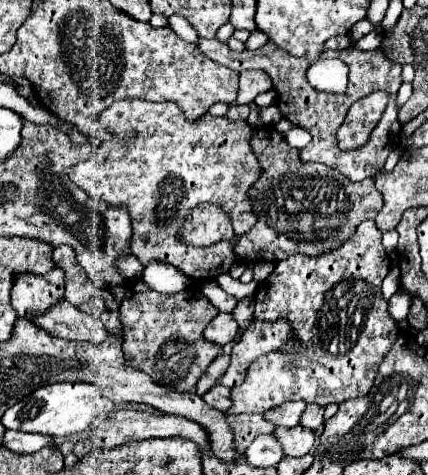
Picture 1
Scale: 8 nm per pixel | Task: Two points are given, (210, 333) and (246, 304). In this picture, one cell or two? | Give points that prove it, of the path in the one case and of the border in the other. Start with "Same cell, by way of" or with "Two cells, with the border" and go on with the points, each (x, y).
Two cells, with the border (231, 313), (231, 315), (233, 315), (233, 317), (235, 318), (235, 321), (237, 321), (240, 330)

